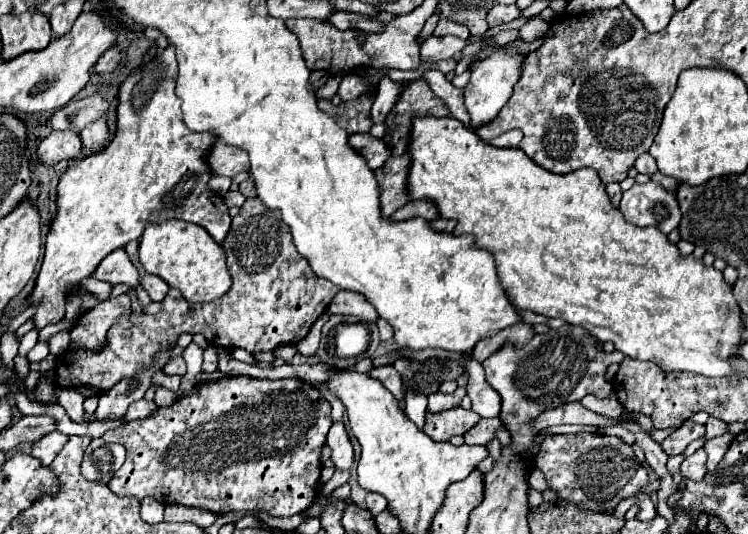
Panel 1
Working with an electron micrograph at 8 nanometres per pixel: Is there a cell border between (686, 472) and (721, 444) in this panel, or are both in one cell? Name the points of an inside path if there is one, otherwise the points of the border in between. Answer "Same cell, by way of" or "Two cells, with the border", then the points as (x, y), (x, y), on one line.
Two cells, with the border (703, 448), (707, 453), (707, 473)

